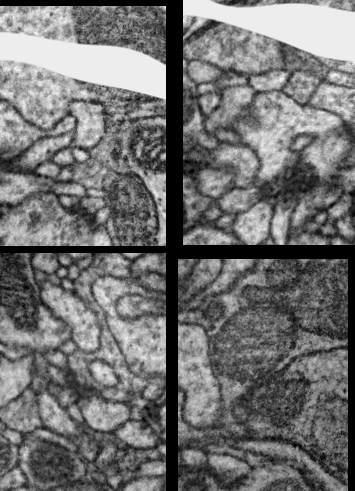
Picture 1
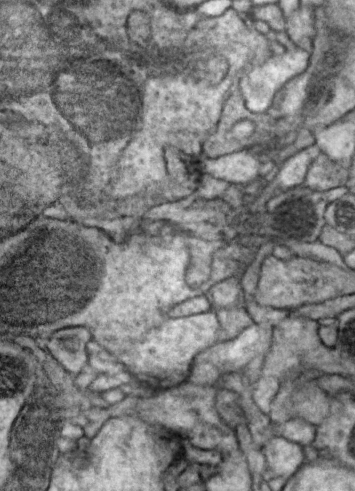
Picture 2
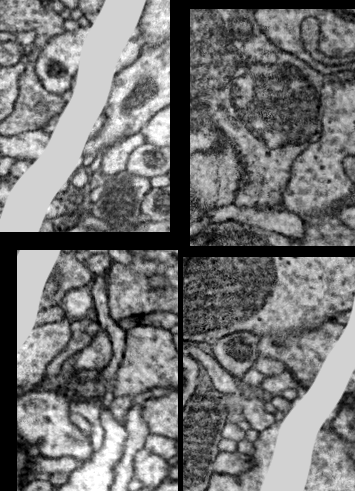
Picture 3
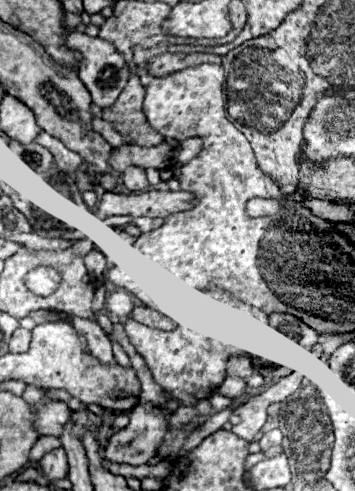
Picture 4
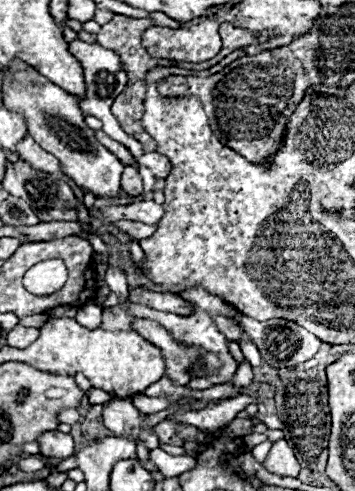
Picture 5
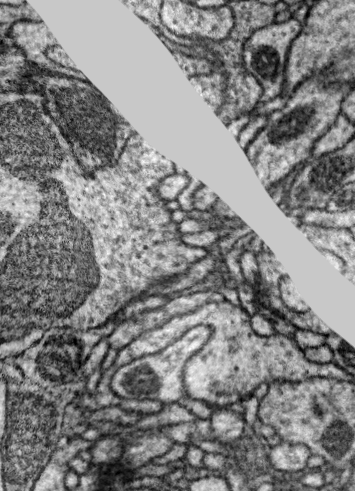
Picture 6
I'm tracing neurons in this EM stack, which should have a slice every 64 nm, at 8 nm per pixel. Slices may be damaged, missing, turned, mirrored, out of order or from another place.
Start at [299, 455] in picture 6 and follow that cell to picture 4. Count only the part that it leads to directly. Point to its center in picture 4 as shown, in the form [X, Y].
[55, 466]

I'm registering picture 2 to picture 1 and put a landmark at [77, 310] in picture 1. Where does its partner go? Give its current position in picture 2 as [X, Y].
[268, 76]

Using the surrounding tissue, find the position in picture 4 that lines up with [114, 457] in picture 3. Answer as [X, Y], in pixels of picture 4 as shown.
[86, 459]

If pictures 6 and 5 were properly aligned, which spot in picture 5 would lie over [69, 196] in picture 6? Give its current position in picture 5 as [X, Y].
[280, 191]

